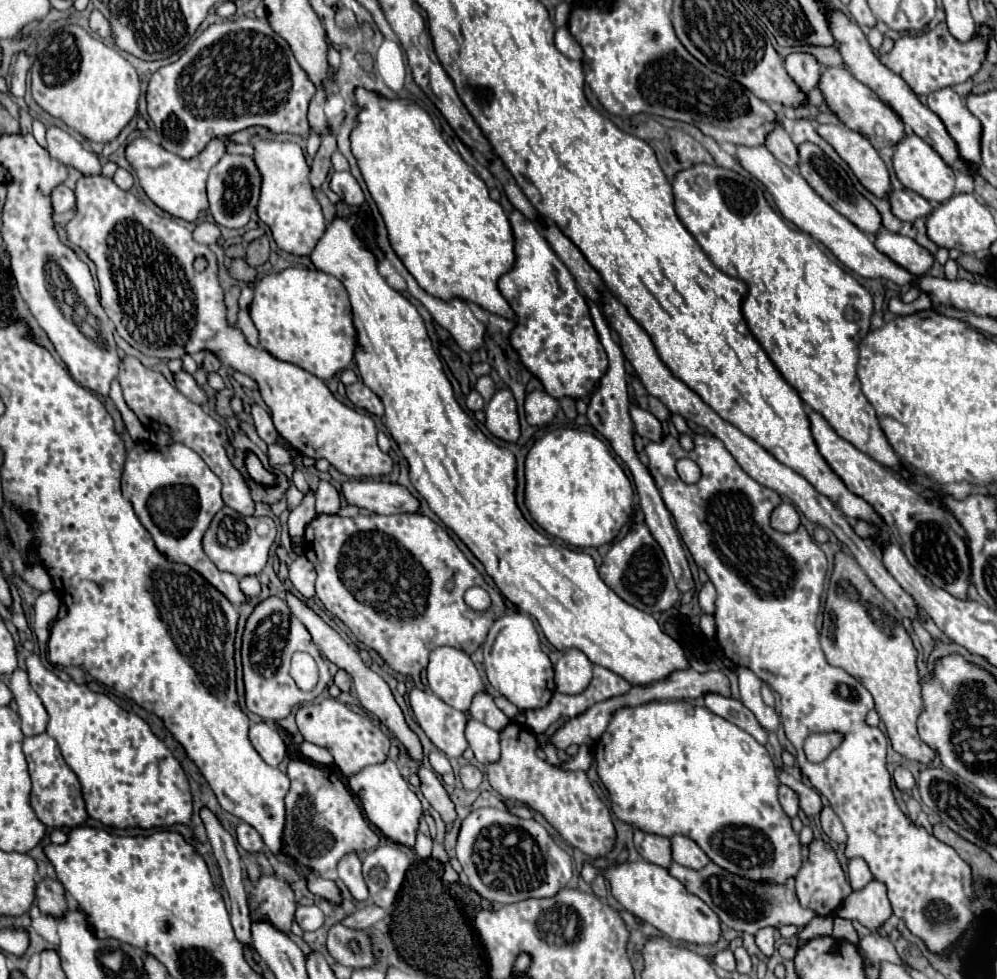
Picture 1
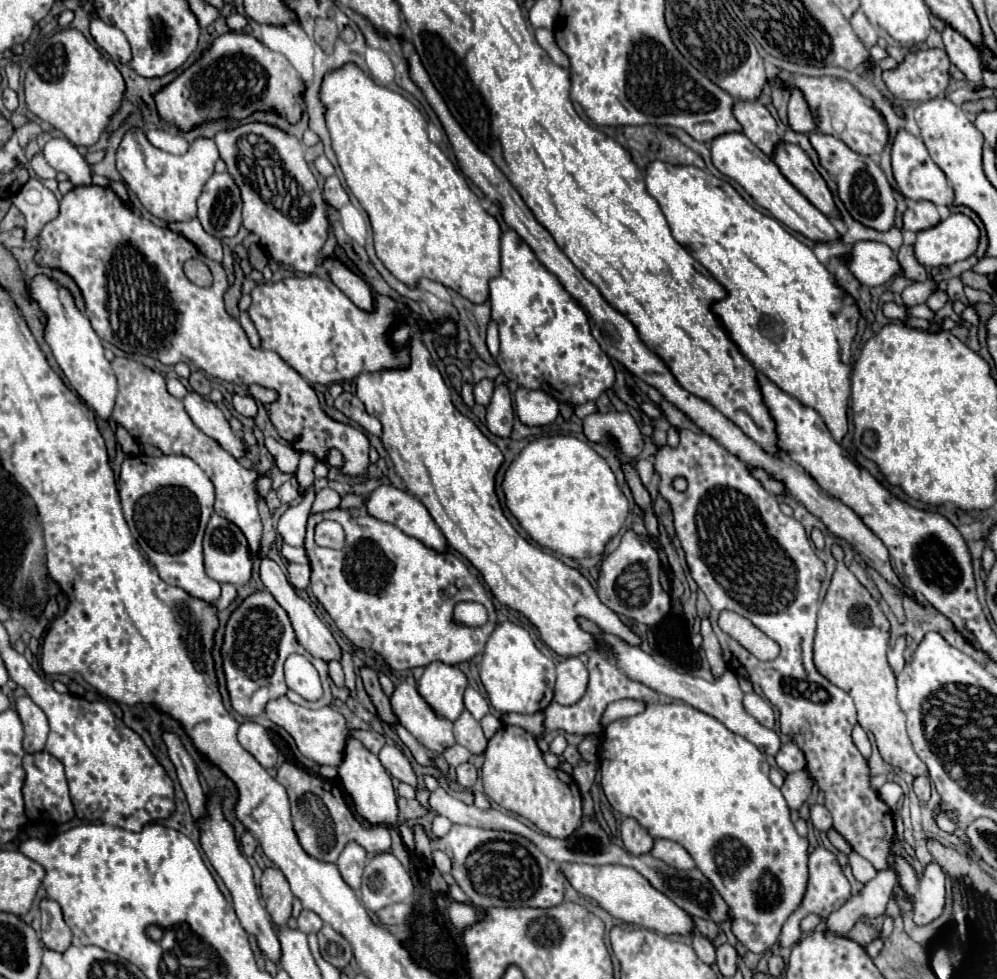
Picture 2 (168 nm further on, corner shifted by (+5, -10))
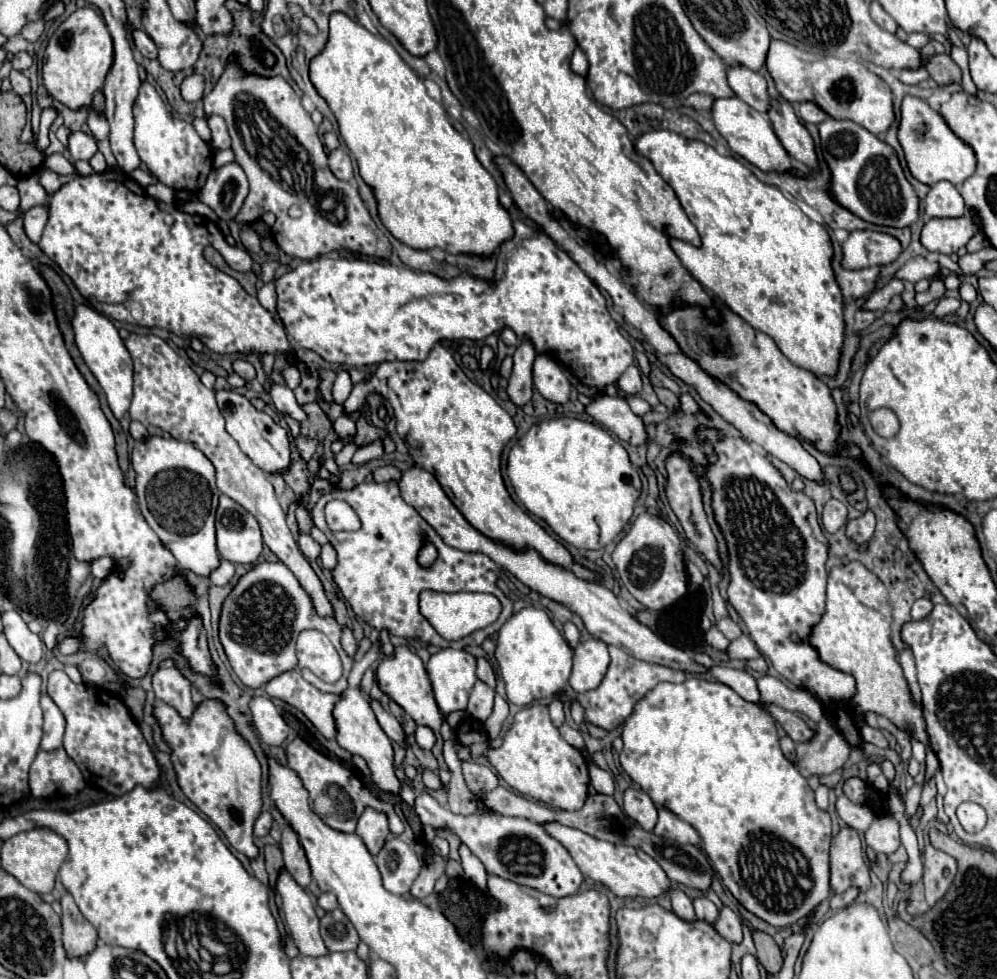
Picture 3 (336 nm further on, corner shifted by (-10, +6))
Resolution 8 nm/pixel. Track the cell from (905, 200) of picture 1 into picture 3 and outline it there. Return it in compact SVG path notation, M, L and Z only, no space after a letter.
M937 182L925 198L925 214L931 218L961 218L967 214L967 208L951 182Z

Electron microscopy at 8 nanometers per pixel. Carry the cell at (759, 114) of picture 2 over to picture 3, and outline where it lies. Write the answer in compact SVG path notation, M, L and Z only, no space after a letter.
M729 66L727 68L727 82L735 96L743 102L751 104L755 110L765 112L769 108L769 94L767 82L759 72L753 72L745 66Z

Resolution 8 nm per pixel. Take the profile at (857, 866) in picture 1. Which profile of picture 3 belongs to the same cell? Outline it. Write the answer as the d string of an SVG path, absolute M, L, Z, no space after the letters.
M881 814L873 820L871 828L865 832L865 842L877 852L877 854L893 854L899 846L901 846L901 840L899 840L899 824L887 816L887 814Z

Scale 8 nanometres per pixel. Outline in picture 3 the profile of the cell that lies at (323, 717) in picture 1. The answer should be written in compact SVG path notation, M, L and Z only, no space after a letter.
M299 668L287 670L271 678L265 684L265 692L301 710L325 738L335 736L335 722L331 720L331 708L335 706L335 700L339 700L339 696L325 694L315 686L311 686L307 680L303 680Z

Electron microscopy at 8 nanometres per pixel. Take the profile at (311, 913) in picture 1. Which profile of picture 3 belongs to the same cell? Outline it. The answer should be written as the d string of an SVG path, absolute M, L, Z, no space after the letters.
M323 892L323 894L317 898L317 904L319 904L323 910L327 910L327 912L331 912L331 910L335 910L335 908L339 906L337 896L335 896L335 894L329 894L329 892Z

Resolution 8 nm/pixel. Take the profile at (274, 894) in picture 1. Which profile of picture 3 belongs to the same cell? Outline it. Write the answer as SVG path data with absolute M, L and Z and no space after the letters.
M291 826L283 828L283 838L281 838L281 850L285 856L285 868L295 876L297 884L307 888L311 882L311 870L309 862L305 858L305 850L299 844L299 836Z

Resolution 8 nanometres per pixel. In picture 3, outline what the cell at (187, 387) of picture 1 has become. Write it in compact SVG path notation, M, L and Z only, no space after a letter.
M221 390L217 392L217 406L227 422L227 432L237 440L241 450L253 460L267 474L285 474L291 468L291 440L289 432L279 426L269 414L257 410L245 396L237 394L235 390Z

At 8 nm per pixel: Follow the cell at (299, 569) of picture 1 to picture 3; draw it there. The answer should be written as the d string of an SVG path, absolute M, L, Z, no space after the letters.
M301 532L297 544L299 544L301 552L303 552L307 558L311 558L311 560L317 560L317 558L319 558L319 550L321 550L321 546L319 546L319 544L309 536L309 534Z

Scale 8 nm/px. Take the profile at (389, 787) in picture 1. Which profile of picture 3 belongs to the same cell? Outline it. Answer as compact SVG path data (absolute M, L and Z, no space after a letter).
M381 640L373 642L373 646L369 648L369 652L367 652L359 662L353 664L353 668L351 668L351 672L349 672L349 678L347 678L349 686L347 686L345 692L341 692L341 698L339 698L339 702L337 702L335 708L333 708L333 718L335 718L335 726L337 726L335 740L337 740L337 744L339 744L341 748L345 748L347 752L357 754L357 756L363 756L363 758L367 760L369 768L371 768L371 772L373 772L373 778L371 778L371 780L373 780L381 790L397 794L399 788L401 788L401 784L399 784L399 780L395 778L395 772L393 772L393 748L391 748L391 740L389 740L387 734L379 728L379 722L375 720L375 714L371 712L369 702L363 698L363 694L361 694L361 690L359 690L359 682L361 682L363 672L379 658L379 650L381 650L381 648L383 648L383 642L381 642Z

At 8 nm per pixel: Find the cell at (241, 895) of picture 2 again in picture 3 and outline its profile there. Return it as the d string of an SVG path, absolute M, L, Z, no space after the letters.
M155 698L153 716L161 726L163 740L171 748L171 762L183 794L221 828L235 850L255 858L259 850L253 842L253 824L263 806L261 764L253 748L237 732L225 704L215 698L201 700L191 718L181 718L173 706Z

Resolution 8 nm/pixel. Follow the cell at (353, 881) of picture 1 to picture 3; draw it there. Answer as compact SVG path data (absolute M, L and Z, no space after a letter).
M367 806L365 812L359 818L357 834L363 838L363 842L367 844L369 852L377 854L379 848L383 848L387 836L389 836L389 824L387 824L385 812Z

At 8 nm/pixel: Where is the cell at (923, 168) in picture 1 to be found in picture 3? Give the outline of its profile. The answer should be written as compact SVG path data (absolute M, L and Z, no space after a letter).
M905 96L901 102L901 122L897 130L899 144L905 152L905 162L913 178L919 182L933 186L941 180L947 180L955 186L965 182L969 176L975 174L975 152L973 148L963 142L945 122L945 118L933 110L925 100L915 96Z

